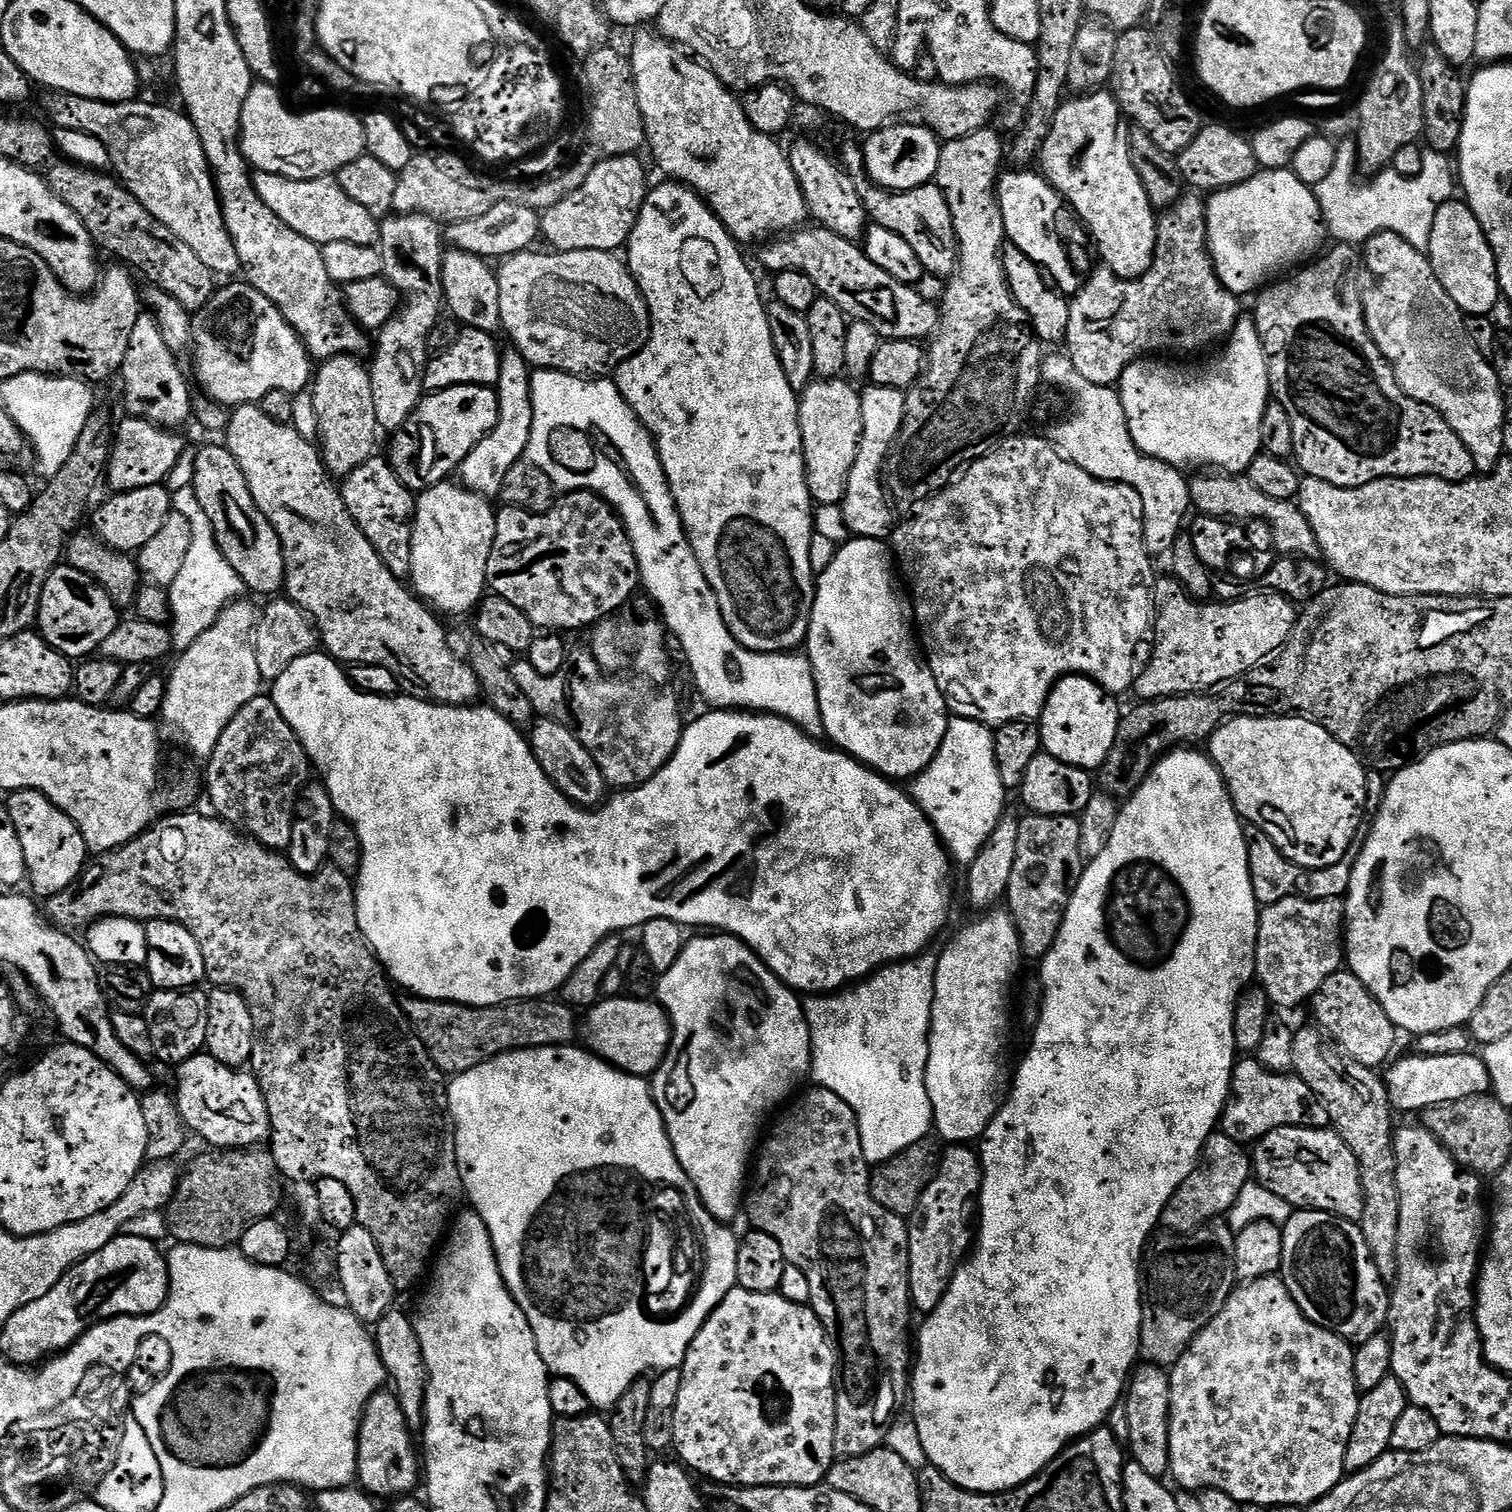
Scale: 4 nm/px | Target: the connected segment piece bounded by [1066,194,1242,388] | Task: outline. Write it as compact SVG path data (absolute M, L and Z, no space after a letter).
M1184 194L1181 195L1177 204L1163 209L1162 215L1156 222L1156 253L1152 259L1150 270L1145 276L1140 276L1137 280L1122 280L1113 274L1107 266L1100 266L1097 272L1095 269L1085 279L1083 288L1075 296L1071 297L1068 306L1068 335L1066 337L1068 348L1066 348L1066 354L1071 358L1074 370L1078 374L1082 374L1082 378L1086 378L1086 382L1107 388L1115 385L1119 381L1120 375L1126 370L1126 366L1130 366L1136 360L1151 357L1153 354L1168 354L1164 352L1200 352L1203 348L1210 347L1211 344L1218 343L1217 345L1219 345L1221 342L1227 341L1228 337L1232 335L1232 331L1236 328L1237 320L1241 319L1242 316L1242 312L1240 312L1241 301L1233 292L1226 290L1226 286L1222 286L1222 282L1216 273L1216 267L1212 265L1212 256L1208 253L1206 204L1203 199L1199 200L1199 198L1201 199L1196 194Z

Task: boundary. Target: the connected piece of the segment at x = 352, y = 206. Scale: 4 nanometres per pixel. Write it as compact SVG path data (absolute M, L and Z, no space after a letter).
M256 172L254 176L256 192L302 238L310 238L310 242L326 245L330 242L354 242L363 248L371 248L380 238L380 220L366 210L366 206L358 206L346 190L337 184L335 179L323 180L291 180L278 174Z

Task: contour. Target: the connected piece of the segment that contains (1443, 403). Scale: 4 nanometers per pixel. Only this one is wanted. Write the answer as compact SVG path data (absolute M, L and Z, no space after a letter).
M1379 232L1377 236L1371 236L1362 248L1362 264L1366 269L1367 275L1369 272L1376 279L1372 284L1372 288L1365 287L1362 292L1366 326L1370 330L1370 338L1374 338L1378 350L1382 350L1382 354L1388 359L1389 364L1392 365L1398 386L1402 386L1402 390L1410 398L1414 398L1418 403L1430 406L1435 412L1440 413L1440 417L1450 426L1450 430L1454 430L1454 434L1458 434L1458 438L1464 443L1465 450L1472 455L1472 461L1477 473L1492 473L1500 460L1506 456L1504 446L1504 422L1506 419L1506 413L1504 413L1505 389L1500 383L1498 374L1494 374L1491 359L1478 354L1478 346L1474 346L1474 342L1470 342L1465 313L1460 311L1460 307L1456 305L1454 298L1450 298L1450 294L1446 294L1446 290L1442 290L1442 282L1438 282L1438 274L1434 274L1432 262L1427 255L1418 251L1414 246L1410 246L1410 242L1406 242L1398 234Z

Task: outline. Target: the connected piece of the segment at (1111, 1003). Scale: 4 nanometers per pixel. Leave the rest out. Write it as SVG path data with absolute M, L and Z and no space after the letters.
M1181 746L1161 756L1152 767L1152 771L1138 786L1138 790L1123 801L1118 814L1118 822L1114 822L1114 834L1110 834L1110 842L1106 842L1106 850L1102 850L1102 854L1098 854L1098 858L1087 861L1084 873L1075 881L1072 895L1068 897L1068 909L1064 915L1062 926L1058 930L1058 938L1051 950L1044 956L1042 961L1044 969L1038 973L1039 979L1042 981L1042 1007L1040 1018L1034 1024L1036 1033L1032 1036L1032 1045L1029 1046L1028 1053L1025 1054L1024 1061L1020 1064L1020 1069L1017 1072L1015 1069L1010 1091L1007 1093L1003 1106L1000 1107L1000 1112L992 1119L990 1126L984 1131L978 1144L980 1167L984 1170L984 1184L980 1187L978 1201L978 1243L971 1255L956 1271L942 1302L938 1302L936 1309L923 1317L924 1325L920 1328L920 1336L918 1332L918 1355L915 1357L914 1371L910 1377L910 1401L912 1400L910 1415L917 1422L922 1448L925 1450L929 1465L942 1470L942 1474L946 1474L946 1478L950 1478L950 1482L954 1482L960 1488L965 1488L971 1492L990 1492L993 1494L1019 1488L1026 1481L1033 1480L1072 1441L1079 1440L1086 1433L1093 1432L1096 1428L1101 1427L1107 1421L1116 1404L1121 1403L1122 1397L1125 1395L1126 1385L1137 1367L1140 1350L1140 1319L1144 1313L1142 1257L1149 1247L1150 1237L1153 1235L1151 1232L1155 1230L1156 1224L1158 1228L1161 1223L1165 1206L1170 1202L1172 1195L1184 1185L1190 1173L1195 1170L1196 1164L1200 1161L1200 1152L1204 1148L1204 1144L1212 1137L1212 1133L1217 1131L1220 1116L1224 1113L1224 1104L1228 1100L1228 1091L1232 1085L1232 1072L1238 1063L1238 1053L1234 1042L1234 1010L1236 1009L1236 999L1245 988L1253 983L1256 974L1256 939L1258 938L1258 926L1260 925L1260 913L1262 911L1261 905L1257 904L1254 898L1254 886L1250 882L1250 866L1248 865L1244 830L1245 825L1240 819L1240 813L1232 804L1232 795L1228 793L1222 774L1216 769L1216 764L1212 761L1211 756L1203 751L1193 750L1191 747Z

